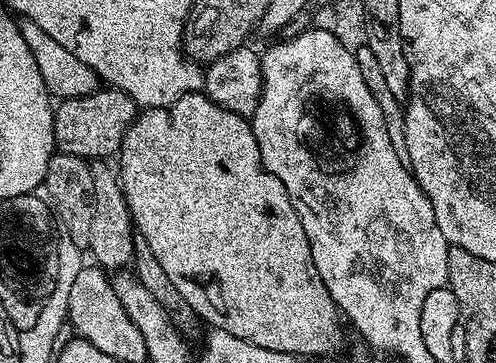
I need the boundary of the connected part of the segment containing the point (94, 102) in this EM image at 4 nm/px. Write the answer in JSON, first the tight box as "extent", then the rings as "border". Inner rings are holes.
{"extent":[52,87,137,159],"border":[[[108,87],[90,97],[63,98],[52,114],[56,149],[61,153],[78,155],[85,159],[111,158],[119,154],[122,139],[137,116],[136,102],[121,89]]]}

